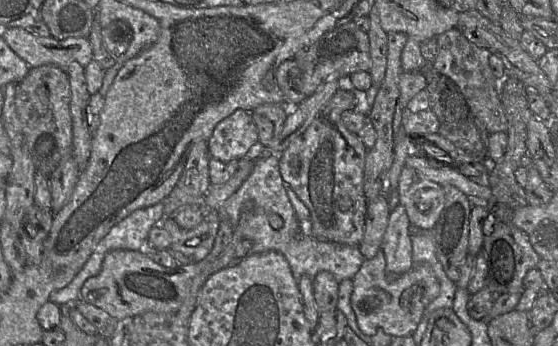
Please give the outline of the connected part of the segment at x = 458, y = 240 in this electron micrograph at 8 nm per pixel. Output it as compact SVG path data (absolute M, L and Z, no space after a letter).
M451 184L442 186L445 203L435 225L436 256L446 275L458 280L460 266L468 255L471 200Z

